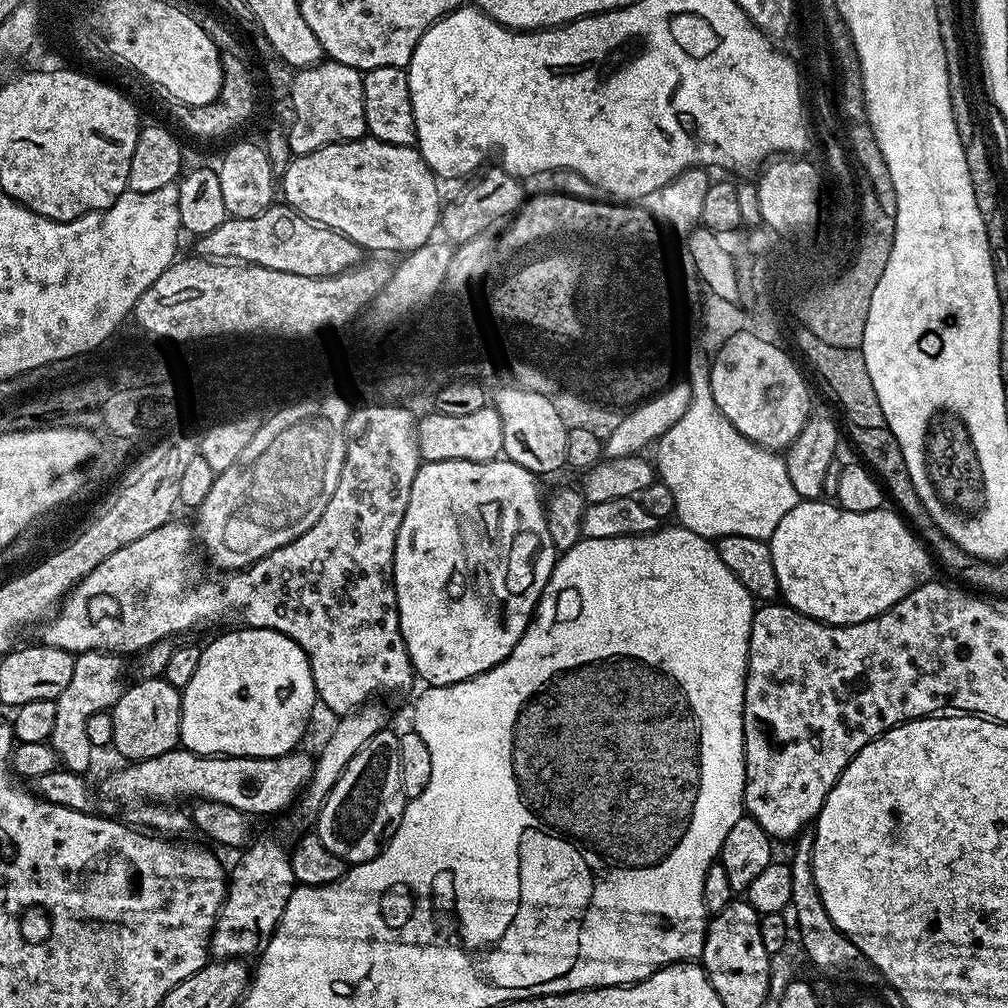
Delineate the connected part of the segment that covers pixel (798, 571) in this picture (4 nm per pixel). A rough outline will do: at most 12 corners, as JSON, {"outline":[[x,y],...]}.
{"outline":[[800,500],[770,539],[783,603],[824,624],[933,579],[899,511]]}

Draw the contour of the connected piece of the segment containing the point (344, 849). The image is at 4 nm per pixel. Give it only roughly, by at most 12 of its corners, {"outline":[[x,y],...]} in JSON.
{"outline":[[374,734],[320,806],[314,834],[345,865],[402,822],[400,737]]}

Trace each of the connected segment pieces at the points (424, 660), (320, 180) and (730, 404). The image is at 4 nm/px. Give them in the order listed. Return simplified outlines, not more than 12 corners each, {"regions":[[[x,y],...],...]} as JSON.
{"regions":[[[513,460],[421,463],[392,563],[430,688],[518,646],[558,553]],[[344,140],[288,161],[282,196],[372,254],[438,232],[419,147]],[[740,332],[710,378],[746,438],[787,450],[813,411],[780,344]]]}

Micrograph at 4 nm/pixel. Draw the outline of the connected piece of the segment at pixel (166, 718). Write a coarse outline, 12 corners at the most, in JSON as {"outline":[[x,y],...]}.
{"outline":[[129,683],[111,708],[125,761],[180,744],[181,689]]}

